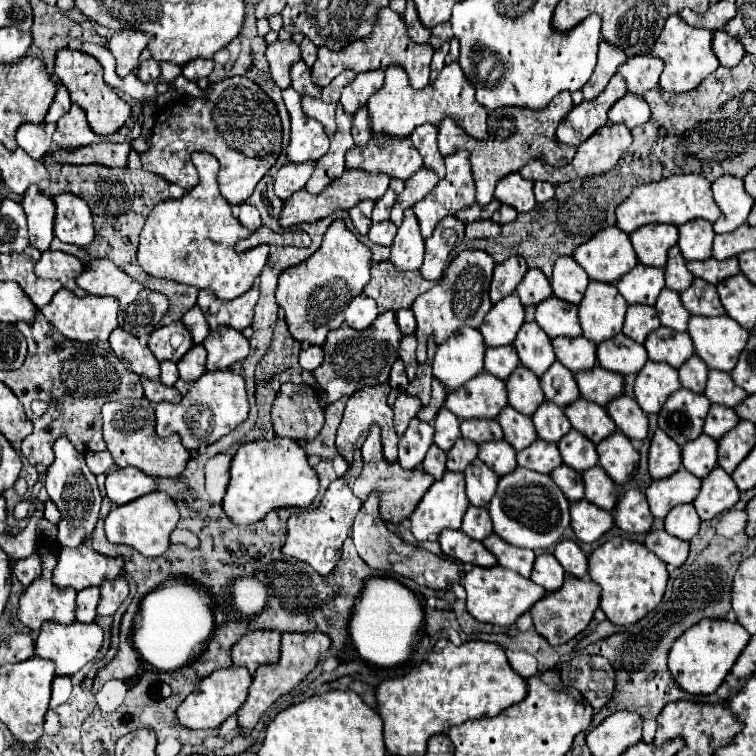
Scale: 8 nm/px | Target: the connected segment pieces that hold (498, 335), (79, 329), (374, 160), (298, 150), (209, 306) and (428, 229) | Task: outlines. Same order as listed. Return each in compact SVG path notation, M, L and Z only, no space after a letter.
M512 293L510 297L498 301L486 313L480 333L488 347L510 345L522 323L524 323L524 305L520 303L518 295Z
M60 289L54 299L42 309L46 319L72 341L108 341L108 335L118 327L118 299L114 297L76 297L68 289Z
M384 135L370 137L364 147L354 145L346 153L346 167L364 169L370 173L388 173L390 177L398 177L406 181L418 167L422 167L422 157L412 145L410 137L394 137Z
M292 87L282 91L282 99L286 103L286 109L292 119L292 137L288 145L288 161L292 163L304 163L304 161L316 161L320 159L330 145L328 135L322 129L322 123L310 119L302 111L302 95L294 91Z
M252 287L244 295L232 301L220 301L212 295L212 291L202 289L198 295L198 305L206 313L210 329L214 331L220 325L230 325L238 331L246 329L252 323L254 305L258 301L258 289Z
M456 151L446 157L446 177L436 183L436 187L414 205L414 213L418 217L422 237L430 237L434 227L448 215L456 215L458 209L474 203L474 179L472 179L472 169L470 169L470 153L468 151Z

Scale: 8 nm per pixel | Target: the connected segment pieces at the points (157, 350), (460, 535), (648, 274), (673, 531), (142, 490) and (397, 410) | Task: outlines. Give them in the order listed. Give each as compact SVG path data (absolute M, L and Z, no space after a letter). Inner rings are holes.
M174 321L174 323L170 323L170 325L164 325L164 327L156 329L156 331L150 335L150 341L148 341L148 347L152 349L152 353L154 353L160 361L164 361L164 359L180 361L180 359L184 357L184 353L186 353L192 345L194 345L192 335L190 335L190 331L186 329L186 325L184 325L182 321ZM174 333L182 333L182 335L184 335L184 341L182 341L182 345L180 345L178 349L174 349L174 347L170 345L170 337L172 337Z
M446 529L440 533L440 547L448 557L454 557L462 563L472 563L480 567L492 567L496 565L494 555L482 547L480 541L470 539L464 531L460 529Z
M638 263L638 267L634 267L634 271L628 271L616 283L616 287L628 305L654 305L660 289L664 287L664 269Z
M690 503L690 505L678 505L678 507L674 507L666 515L666 519L664 519L664 529L670 535L678 537L678 539L690 541L698 533L698 529L700 529L700 517L698 517L694 505Z
M136 467L116 469L106 475L106 495L114 505L130 503L154 489L156 489L154 479L138 471Z
M402 391L398 397L396 397L396 403L394 403L394 429L398 435L402 435L410 423L412 417L416 417L416 413L420 411L422 403L418 397L414 395L408 395L406 391Z

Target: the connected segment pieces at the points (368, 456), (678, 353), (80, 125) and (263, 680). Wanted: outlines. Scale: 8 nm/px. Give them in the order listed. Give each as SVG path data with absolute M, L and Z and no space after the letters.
M372 425L370 433L362 445L362 457L364 457L364 469L362 475L354 483L354 495L366 501L366 497L372 491L380 491L380 515L384 521L400 523L402 519L410 517L410 513L416 509L428 487L434 483L434 477L430 473L424 473L420 469L404 469L398 463L390 463L382 455L382 443L380 443L380 427Z
M658 327L656 331L652 331L646 337L644 347L648 351L648 359L668 363L674 369L678 369L686 359L694 355L694 345L690 335L686 331L678 333L668 327Z
M72 103L70 111L66 115L62 115L56 123L54 141L58 147L68 149L68 147L80 147L80 145L90 145L90 143L108 143L108 141L118 143L118 141L126 141L126 139L118 131L114 135L94 133L86 121L82 107L78 107L78 103Z
M314 631L314 633L282 633L282 645L280 645L280 661L276 665L260 665L256 669L256 675L252 679L252 685L248 689L248 699L238 711L238 725L240 731L246 735L254 729L262 713L284 693L288 693L298 681L302 681L320 661L324 651L330 647L330 637Z

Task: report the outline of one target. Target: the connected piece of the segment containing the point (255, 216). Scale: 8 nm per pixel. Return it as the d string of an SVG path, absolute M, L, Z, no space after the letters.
M242 203L242 205L240 205L240 215L238 215L238 219L240 219L240 223L242 223L244 227L248 227L250 231L256 231L256 229L262 225L258 209L256 209L254 205L250 205L250 203Z

